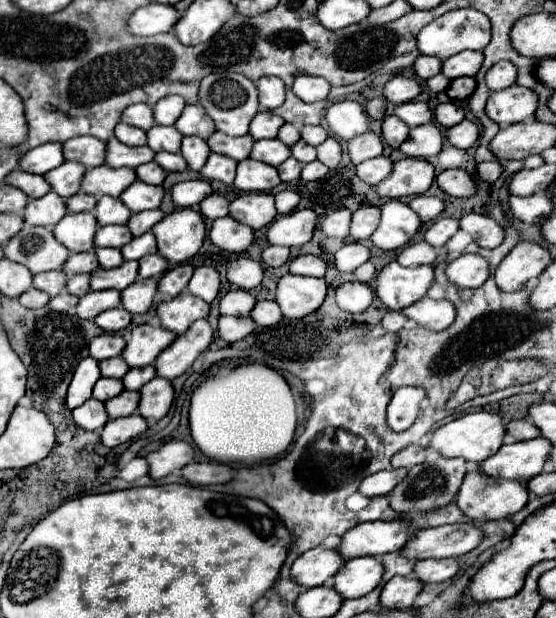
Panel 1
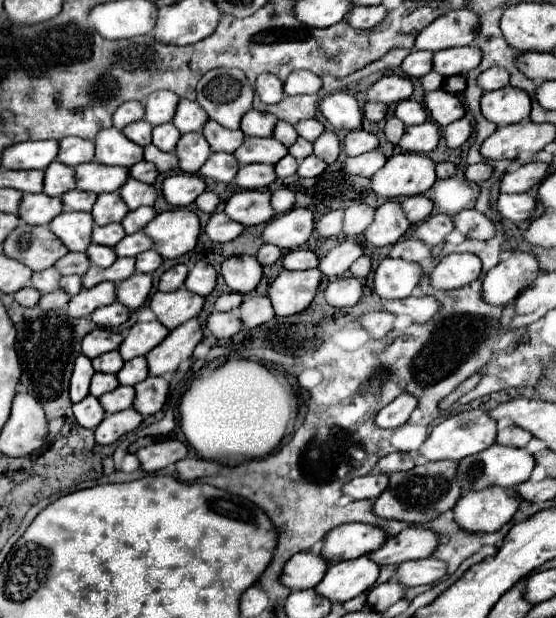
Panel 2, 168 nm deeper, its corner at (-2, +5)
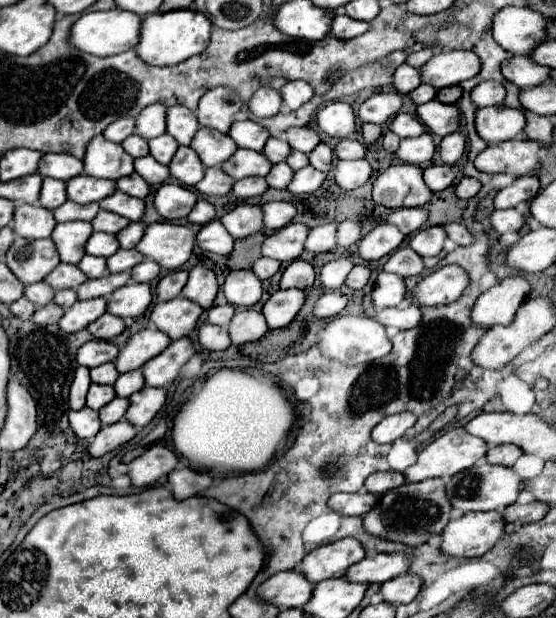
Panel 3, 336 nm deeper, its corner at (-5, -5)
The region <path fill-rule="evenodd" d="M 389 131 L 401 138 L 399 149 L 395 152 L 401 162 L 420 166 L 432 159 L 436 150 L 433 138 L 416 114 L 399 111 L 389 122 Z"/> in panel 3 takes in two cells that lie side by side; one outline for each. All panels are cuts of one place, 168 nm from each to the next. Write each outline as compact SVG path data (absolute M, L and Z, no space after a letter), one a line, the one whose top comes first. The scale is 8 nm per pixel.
M399 111L389 122L389 131L399 135L401 139L418 137L427 132L424 124L419 121L416 114Z
M429 131L423 135L401 139L399 149L395 152L401 162L420 166L424 161L430 161L435 153L435 144Z

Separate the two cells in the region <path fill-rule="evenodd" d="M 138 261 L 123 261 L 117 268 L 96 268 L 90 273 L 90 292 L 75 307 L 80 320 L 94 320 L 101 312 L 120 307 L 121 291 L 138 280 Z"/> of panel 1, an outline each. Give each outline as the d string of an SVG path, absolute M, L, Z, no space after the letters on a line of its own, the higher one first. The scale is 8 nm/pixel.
M123 261L117 268L96 268L90 273L90 291L117 290L121 292L138 280L138 261Z
M117 290L90 291L82 296L75 307L80 320L94 320L101 312L120 307L121 293Z

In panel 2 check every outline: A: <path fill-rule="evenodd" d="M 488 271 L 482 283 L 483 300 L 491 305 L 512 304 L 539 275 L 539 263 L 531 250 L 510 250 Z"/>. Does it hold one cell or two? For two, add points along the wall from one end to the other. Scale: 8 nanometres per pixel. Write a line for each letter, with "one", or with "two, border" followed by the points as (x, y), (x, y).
A: one

